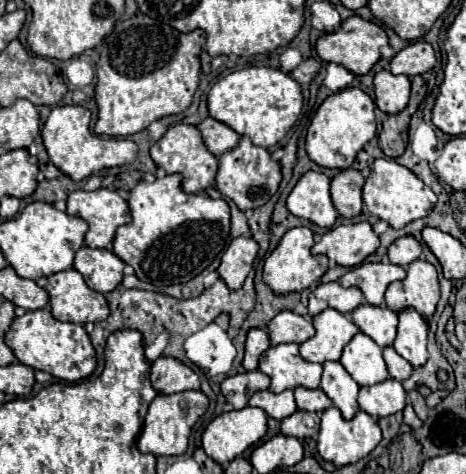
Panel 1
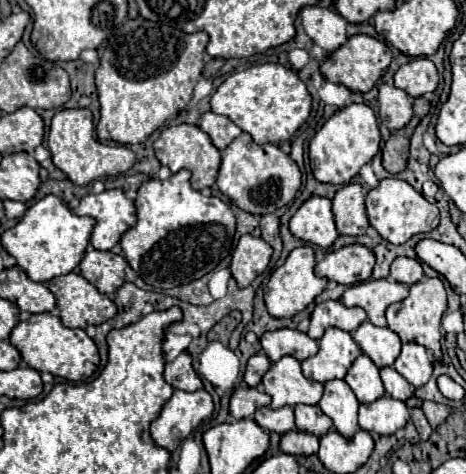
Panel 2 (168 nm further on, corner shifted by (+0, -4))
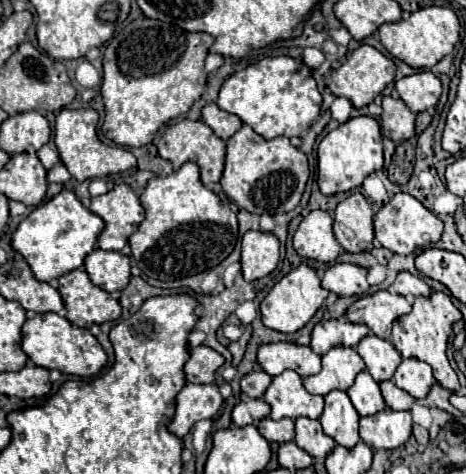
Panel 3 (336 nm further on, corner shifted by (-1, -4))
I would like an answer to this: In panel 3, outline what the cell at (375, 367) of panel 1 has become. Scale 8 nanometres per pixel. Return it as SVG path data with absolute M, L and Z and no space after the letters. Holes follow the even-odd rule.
M361 370L353 382L353 386L347 390L355 410L361 416L375 414L385 408L385 400L379 392L379 384L373 380L373 376L367 370Z

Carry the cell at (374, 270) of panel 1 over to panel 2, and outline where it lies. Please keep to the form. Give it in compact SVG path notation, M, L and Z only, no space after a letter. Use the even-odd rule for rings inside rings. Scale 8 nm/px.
M366 280L360 284L350 286L344 296L342 304L346 308L362 308L368 314L368 320L374 326L386 326L384 312L390 304L402 302L408 296L408 286L400 282L388 282L388 280Z

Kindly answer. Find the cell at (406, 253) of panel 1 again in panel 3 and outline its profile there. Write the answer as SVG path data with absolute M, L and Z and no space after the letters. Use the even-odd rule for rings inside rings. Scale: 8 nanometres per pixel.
M399 272L391 286L391 292L397 292L401 296L429 296L431 288L421 276L415 276L411 272Z

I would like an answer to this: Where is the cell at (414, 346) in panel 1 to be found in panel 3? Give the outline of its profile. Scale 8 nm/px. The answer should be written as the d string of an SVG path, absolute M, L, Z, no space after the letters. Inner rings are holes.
M405 358L395 372L395 384L409 392L413 398L423 398L427 396L431 384L435 384L431 366L419 358Z

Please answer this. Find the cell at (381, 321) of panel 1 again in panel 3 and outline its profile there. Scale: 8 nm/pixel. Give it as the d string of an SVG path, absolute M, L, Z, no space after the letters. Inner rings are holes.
M367 334L357 344L357 352L365 360L369 374L377 382L389 380L393 376L395 368L399 366L399 360L401 360L401 354L397 352L397 348L389 340L383 340L375 334Z

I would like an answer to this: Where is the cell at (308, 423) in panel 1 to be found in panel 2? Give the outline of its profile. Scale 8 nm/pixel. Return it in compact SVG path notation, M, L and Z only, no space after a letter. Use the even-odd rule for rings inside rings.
M292 430L282 436L280 450L290 456L310 456L318 452L318 438L312 434Z

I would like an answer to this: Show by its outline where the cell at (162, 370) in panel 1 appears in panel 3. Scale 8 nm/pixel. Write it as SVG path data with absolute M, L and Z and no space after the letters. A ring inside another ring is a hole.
M201 344L191 350L191 356L183 368L185 380L191 384L211 384L215 380L215 370L223 362L223 356L219 356L213 348Z

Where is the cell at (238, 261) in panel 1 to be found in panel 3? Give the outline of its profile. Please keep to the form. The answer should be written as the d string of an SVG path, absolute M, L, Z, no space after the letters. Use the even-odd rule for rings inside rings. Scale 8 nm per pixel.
M245 232L241 250L241 272L247 282L267 276L279 262L279 242L267 232Z

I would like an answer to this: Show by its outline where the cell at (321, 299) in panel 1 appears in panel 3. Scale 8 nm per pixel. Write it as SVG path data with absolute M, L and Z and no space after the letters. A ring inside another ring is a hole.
M321 320L311 332L311 348L317 354L327 352L335 344L357 346L363 336L369 334L365 324L353 324L349 320Z

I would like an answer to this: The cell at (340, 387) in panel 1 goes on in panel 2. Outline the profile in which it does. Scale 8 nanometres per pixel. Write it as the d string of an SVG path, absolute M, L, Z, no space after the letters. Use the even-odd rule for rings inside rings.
M330 380L324 384L324 396L320 410L334 422L334 428L344 436L352 438L358 428L358 400L344 380Z

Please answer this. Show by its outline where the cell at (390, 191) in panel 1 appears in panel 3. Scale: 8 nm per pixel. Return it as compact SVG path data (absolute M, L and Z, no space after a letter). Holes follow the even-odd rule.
M397 192L387 204L381 204L373 218L375 224L375 238L381 246L389 248L395 254L411 254L417 248L427 248L431 242L437 242L443 234L443 222L437 214L425 208L417 198L405 192Z

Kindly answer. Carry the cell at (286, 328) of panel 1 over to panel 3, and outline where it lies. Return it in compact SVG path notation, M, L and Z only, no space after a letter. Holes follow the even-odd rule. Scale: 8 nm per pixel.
M295 342L261 344L257 352L257 360L261 368L271 376L277 376L287 368L299 372L299 376L317 374L321 370L319 354L315 354L309 346L301 346Z

